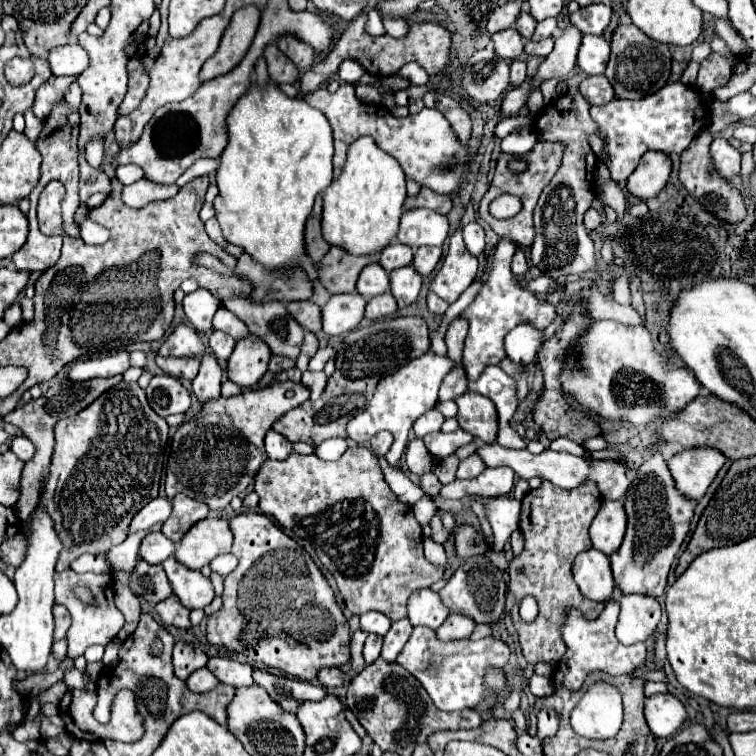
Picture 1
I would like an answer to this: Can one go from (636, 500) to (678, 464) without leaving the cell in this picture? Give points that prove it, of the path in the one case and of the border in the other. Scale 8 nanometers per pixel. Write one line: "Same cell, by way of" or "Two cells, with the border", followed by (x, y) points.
Two cells, with the border (666, 461), (669, 471), (673, 476), (677, 491), (679, 491), (681, 495), (684, 495), (686, 498), (689, 498), (690, 500), (698, 501)

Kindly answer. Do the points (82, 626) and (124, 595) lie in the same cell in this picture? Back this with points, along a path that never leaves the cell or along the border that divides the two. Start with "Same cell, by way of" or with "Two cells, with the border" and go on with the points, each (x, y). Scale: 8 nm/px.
Two cells, with the border (116, 582), (114, 584), (115, 605), (117, 606), (117, 609), (121, 611), (125, 618), (125, 624), (123, 625), (122, 631), (117, 635), (117, 638)

